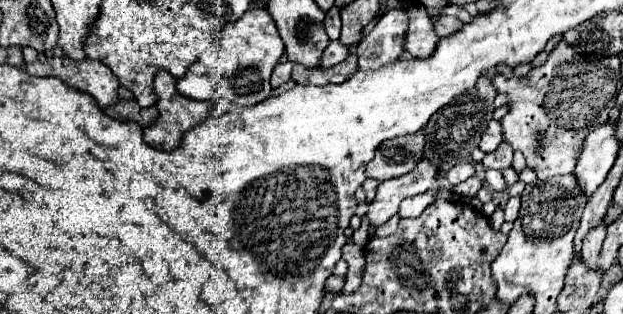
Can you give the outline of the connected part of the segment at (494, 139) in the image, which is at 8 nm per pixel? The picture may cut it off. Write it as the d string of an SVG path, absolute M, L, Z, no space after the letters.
M491 121L491 123L489 123L489 127L487 127L487 131L485 131L485 133L483 133L483 137L481 137L479 149L481 149L483 153L491 153L491 151L495 151L495 149L499 147L501 139L503 139L501 123L499 123L499 121Z

